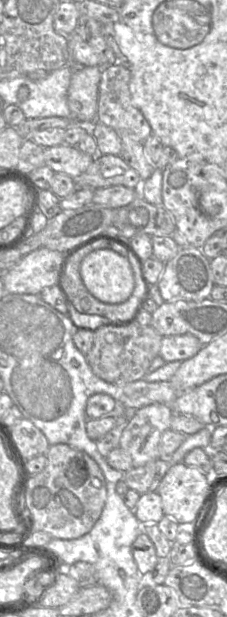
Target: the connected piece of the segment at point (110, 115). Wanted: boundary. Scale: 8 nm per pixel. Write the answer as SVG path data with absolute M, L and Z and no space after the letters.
M120 64L102 67L96 121L116 132L130 132L140 141L145 141L152 134L152 129L132 104L130 80L128 67Z

